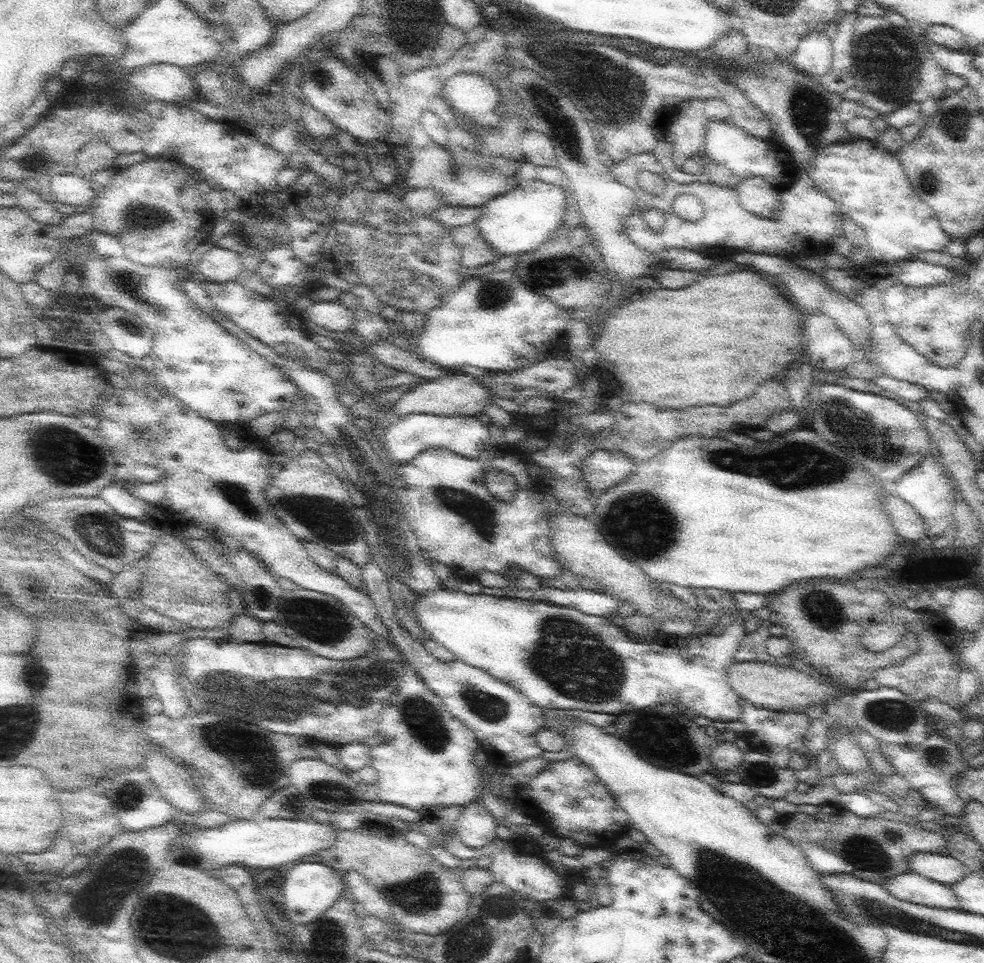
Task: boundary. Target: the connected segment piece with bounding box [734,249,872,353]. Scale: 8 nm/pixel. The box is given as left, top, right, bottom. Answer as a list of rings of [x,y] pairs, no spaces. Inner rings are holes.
[[[742,249],[742,252],[736,254],[734,258],[737,264],[751,264],[758,272],[766,272],[771,276],[779,279],[779,285],[786,294],[791,297],[802,310],[806,310],[809,314],[814,311],[822,311],[829,317],[832,317],[840,330],[852,341],[854,350],[859,353],[862,348],[869,348],[871,341],[872,325],[868,318],[865,308],[854,298],[848,298],[844,293],[837,291],[830,286],[823,272],[800,268],[793,261],[780,258],[780,255],[770,253],[755,253]]]

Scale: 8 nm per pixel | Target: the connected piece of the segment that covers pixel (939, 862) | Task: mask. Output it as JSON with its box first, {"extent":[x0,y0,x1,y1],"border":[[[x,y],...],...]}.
{"extent":[911,853,965,885],"border":[[[916,853],[911,858],[911,870],[930,878],[930,880],[952,885],[965,877],[964,866],[960,860],[945,854]]]}

